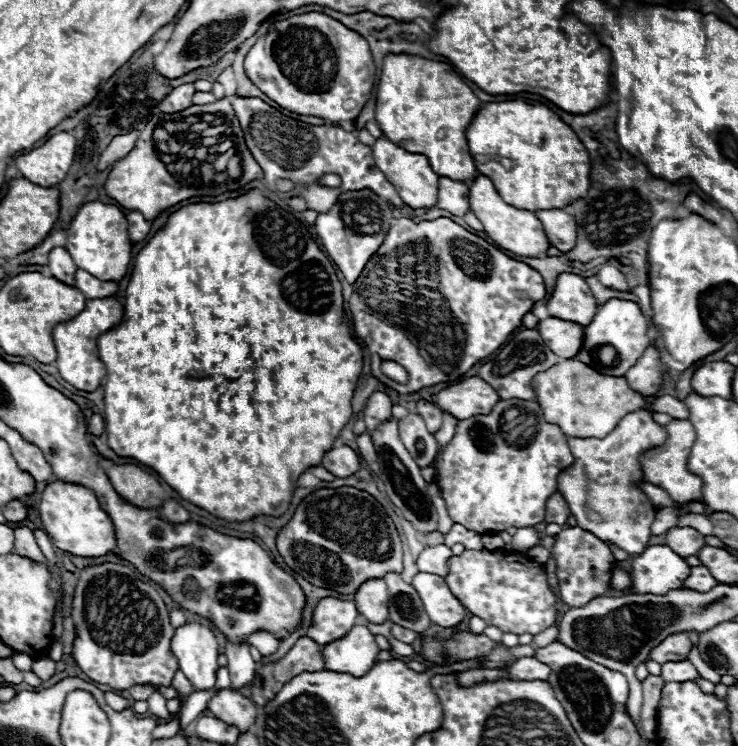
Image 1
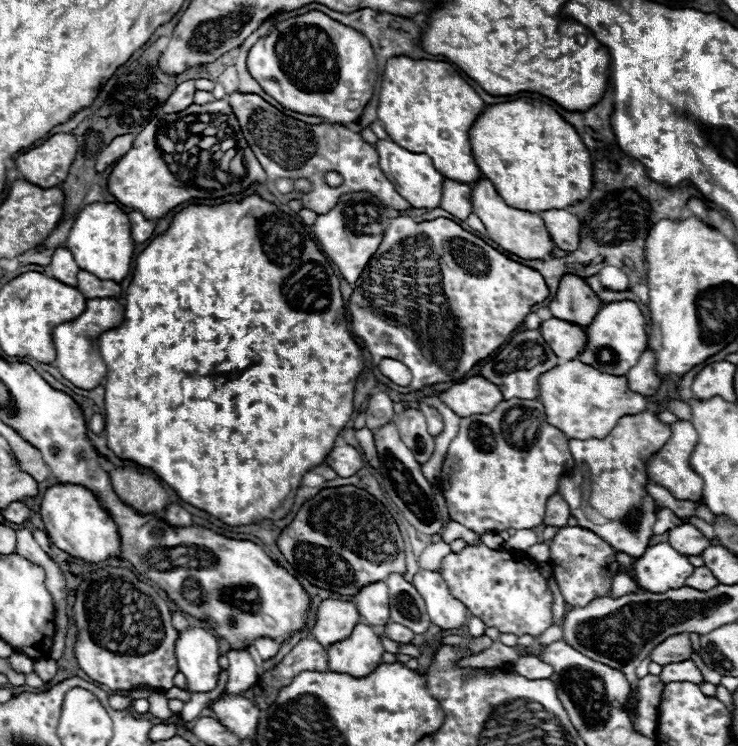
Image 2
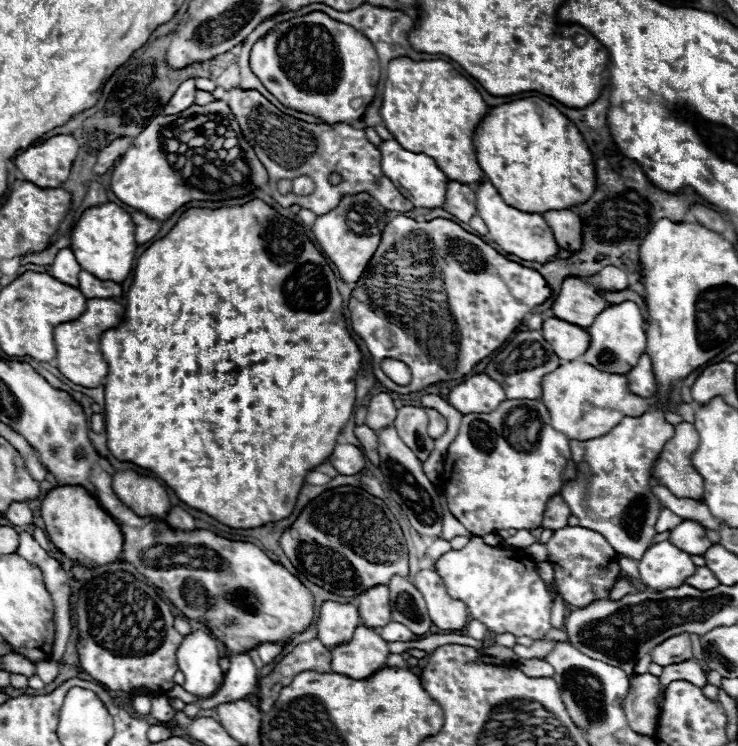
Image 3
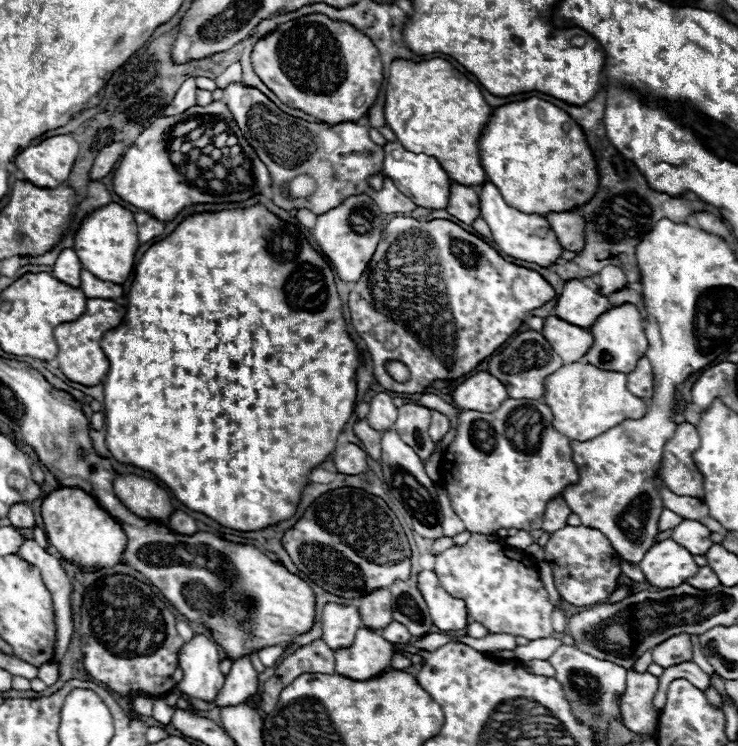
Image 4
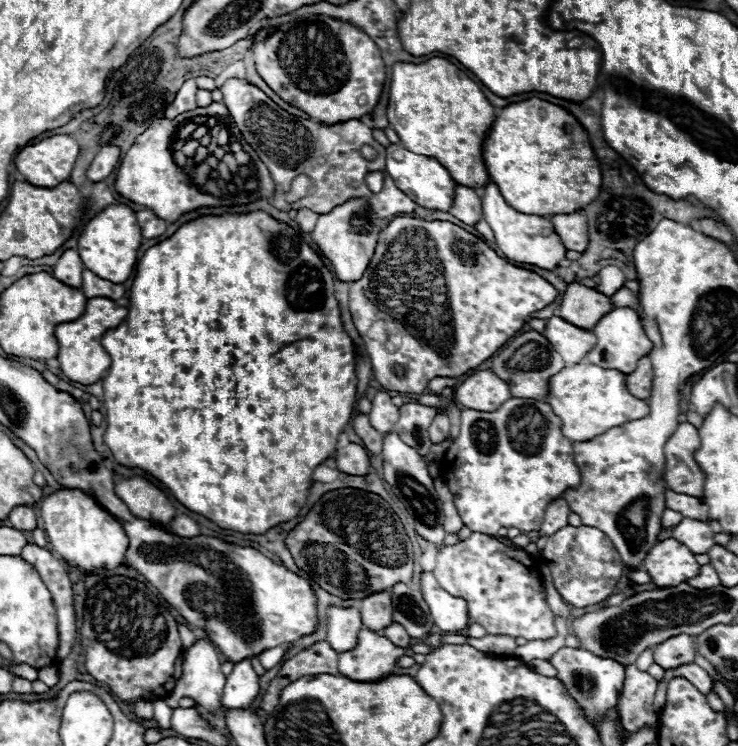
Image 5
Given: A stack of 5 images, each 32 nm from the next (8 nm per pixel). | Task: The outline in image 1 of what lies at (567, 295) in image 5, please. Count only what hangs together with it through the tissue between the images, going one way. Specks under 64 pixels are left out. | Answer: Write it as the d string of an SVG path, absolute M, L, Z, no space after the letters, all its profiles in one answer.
M562 272L556 278L546 308L552 316L560 316L560 320L576 320L576 324L586 326L596 314L598 304L582 276Z

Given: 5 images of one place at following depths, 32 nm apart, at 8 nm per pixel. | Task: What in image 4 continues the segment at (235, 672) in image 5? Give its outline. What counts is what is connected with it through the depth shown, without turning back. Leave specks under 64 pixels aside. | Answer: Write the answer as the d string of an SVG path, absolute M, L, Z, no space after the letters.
M242 656L238 660L232 660L232 668L226 674L226 682L213 702L204 702L181 694L181 697L192 703L198 710L210 710L224 704L238 704L248 702L258 692L258 672L250 662L250 656Z

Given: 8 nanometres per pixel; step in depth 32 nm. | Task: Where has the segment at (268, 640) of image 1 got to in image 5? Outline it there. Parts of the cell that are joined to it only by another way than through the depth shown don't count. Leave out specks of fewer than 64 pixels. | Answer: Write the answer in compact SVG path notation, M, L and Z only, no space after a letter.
M276 646L276 648L268 648L268 650L260 652L260 662L262 662L262 666L264 666L266 670L268 670L268 668L274 668L276 664L280 664L284 652L286 652L284 646Z

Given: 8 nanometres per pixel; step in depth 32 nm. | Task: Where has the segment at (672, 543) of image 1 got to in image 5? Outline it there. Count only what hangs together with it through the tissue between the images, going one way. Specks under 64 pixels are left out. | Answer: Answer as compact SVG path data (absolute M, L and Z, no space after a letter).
M682 518L682 522L672 528L672 538L680 540L692 554L706 554L714 546L714 532L710 526L692 518Z

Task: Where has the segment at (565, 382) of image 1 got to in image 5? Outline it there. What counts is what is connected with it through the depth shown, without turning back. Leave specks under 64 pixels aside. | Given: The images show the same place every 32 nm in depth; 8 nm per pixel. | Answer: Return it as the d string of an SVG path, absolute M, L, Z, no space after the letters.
M572 364L564 366L558 374L548 380L546 402L552 406L554 414L562 422L562 432L572 442L586 442L606 430L620 426L630 420L644 418L648 414L648 404L632 396L626 388L626 374L616 370L604 370L594 364Z

